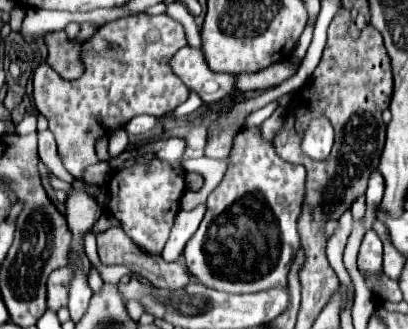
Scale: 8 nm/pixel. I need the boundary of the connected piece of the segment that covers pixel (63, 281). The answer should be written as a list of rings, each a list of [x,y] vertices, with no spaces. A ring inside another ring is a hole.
[[[69,267],[53,271],[47,279],[47,309],[59,311],[67,305],[67,283],[71,279]]]

